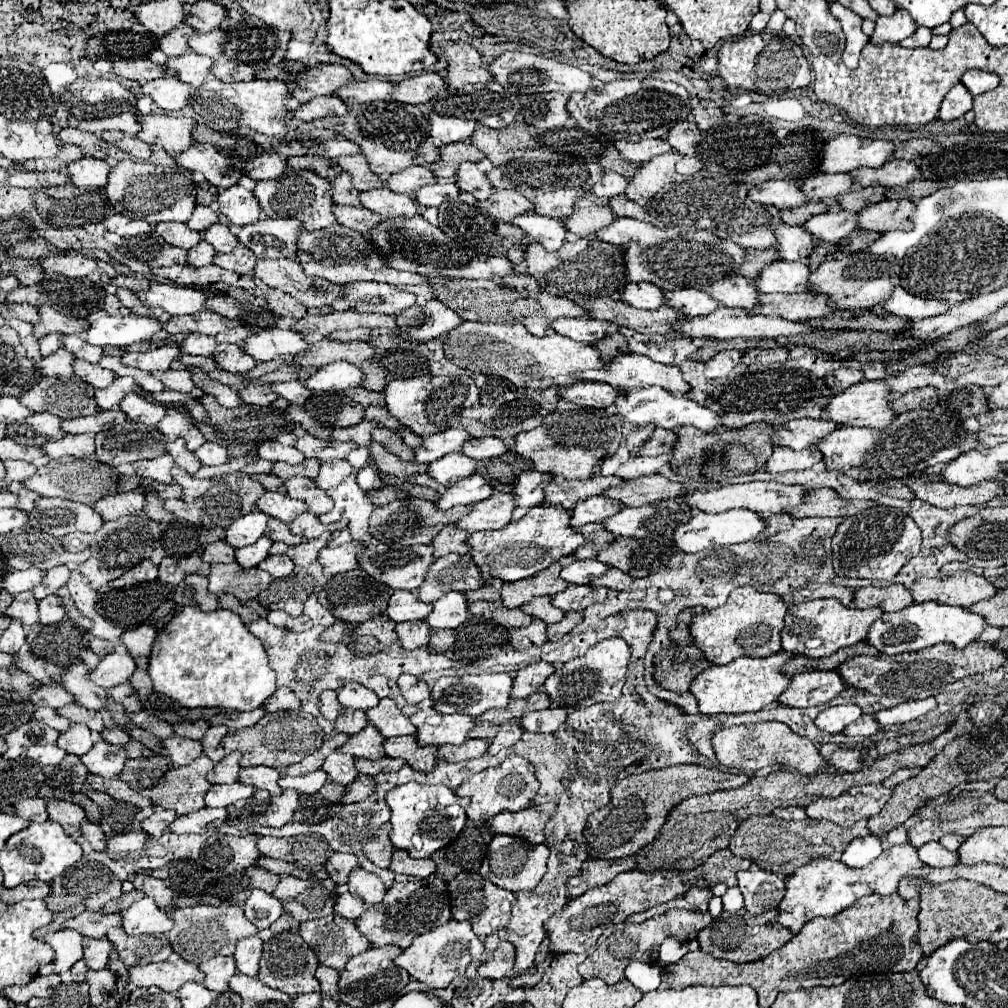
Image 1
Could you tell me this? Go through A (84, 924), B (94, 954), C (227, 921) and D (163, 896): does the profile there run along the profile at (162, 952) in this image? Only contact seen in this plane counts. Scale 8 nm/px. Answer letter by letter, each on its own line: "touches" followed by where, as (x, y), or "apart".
A: touches (110, 928)
B: touches (109, 942)
C: touches (169, 942)
D: apart

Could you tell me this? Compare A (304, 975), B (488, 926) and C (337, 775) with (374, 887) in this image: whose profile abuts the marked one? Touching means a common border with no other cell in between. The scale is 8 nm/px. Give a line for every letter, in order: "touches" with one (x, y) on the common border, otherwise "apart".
A: apart
B: apart
C: apart

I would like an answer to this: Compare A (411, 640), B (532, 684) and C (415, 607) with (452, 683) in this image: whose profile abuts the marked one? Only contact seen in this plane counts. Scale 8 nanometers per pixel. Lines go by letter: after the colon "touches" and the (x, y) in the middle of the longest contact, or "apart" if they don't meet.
A: apart
B: touches (511, 688)
C: apart

